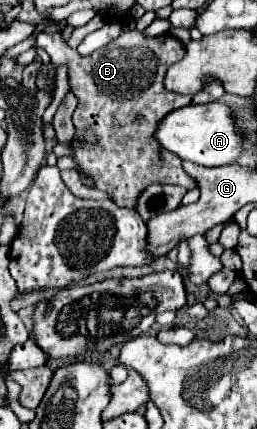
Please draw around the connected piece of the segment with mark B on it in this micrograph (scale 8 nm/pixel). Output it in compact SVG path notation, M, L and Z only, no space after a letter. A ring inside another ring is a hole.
M131 29L123 31L121 37L111 41L105 49L99 49L87 57L79 55L75 49L69 49L61 33L39 31L35 33L35 45L45 49L51 59L55 59L55 65L59 65L59 61L69 63L69 85L79 99L73 113L73 159L87 175L95 179L97 189L107 191L119 207L135 209L139 195L153 183L179 185L187 190L196 187L195 180L181 167L179 157L159 147L155 131L171 111L187 105L217 101L225 90L217 79L211 77L195 95L179 95L165 89L163 79L167 67L181 61L185 55L185 47L179 39L171 35L147 39L145 35L137 35L137 29ZM87 131L95 135L95 143L85 139Z

